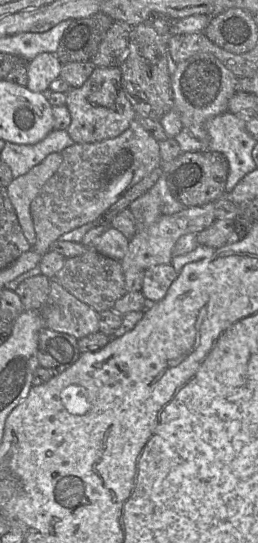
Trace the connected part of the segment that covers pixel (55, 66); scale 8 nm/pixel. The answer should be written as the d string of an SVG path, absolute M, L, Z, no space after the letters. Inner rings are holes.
M38 54L28 63L26 88L32 92L46 93L51 82L60 77L62 65L55 54Z

